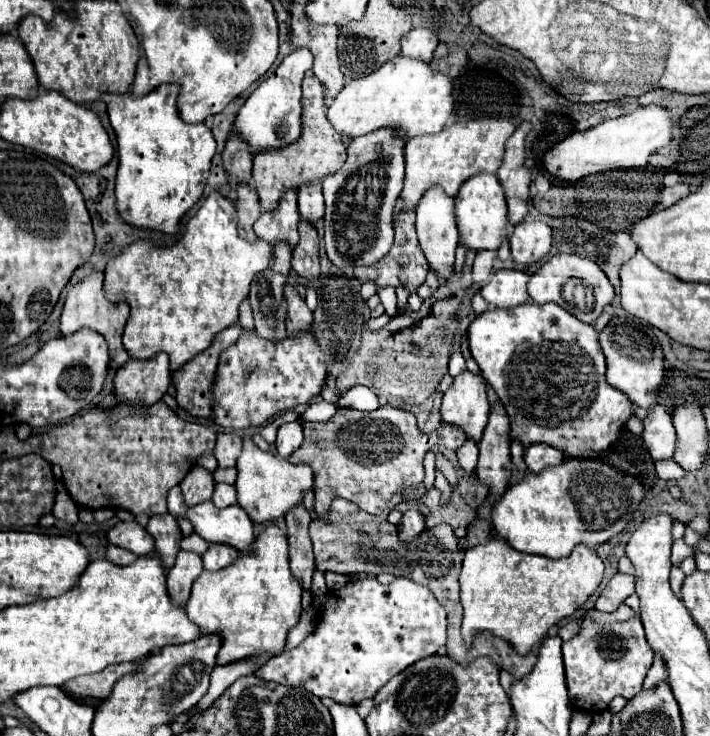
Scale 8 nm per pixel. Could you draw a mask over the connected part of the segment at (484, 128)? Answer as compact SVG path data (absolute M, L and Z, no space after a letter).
M485 117L485 119L459 119L443 131L427 137L411 137L405 145L405 187L401 197L405 201L405 209L415 209L421 195L431 185L441 185L447 195L455 197L459 185L467 181L471 175L481 171L495 173L501 167L505 157L505 143L515 131L515 123L503 117Z

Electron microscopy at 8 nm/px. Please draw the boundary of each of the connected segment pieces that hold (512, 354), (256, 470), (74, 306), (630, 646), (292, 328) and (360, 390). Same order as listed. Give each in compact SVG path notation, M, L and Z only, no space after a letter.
M527 301L515 309L489 309L481 315L477 315L469 329L467 329L467 339L469 339L469 349L471 349L471 355L473 359L477 361L485 381L495 389L497 397L501 399L503 407L507 409L507 415L511 417L511 437L517 437L521 439L521 443L527 447L531 443L547 443L547 445L553 445L557 449L561 449L565 455L569 457L595 457L599 451L605 451L609 449L617 435L619 435L619 429L625 425L625 421L633 415L633 403L629 401L629 397L625 393L621 393L619 389L611 387L607 381L605 381L605 357L603 357L603 351L599 347L599 339L597 339L597 331L579 321L577 317L573 317L571 313L567 313L565 309L561 309L559 305L555 303L547 303L547 305L539 305L535 301Z
M251 437L243 439L243 449L237 461L237 481L235 481L235 489L237 489L237 503L247 511L247 515L255 521L255 523L269 523L275 517L283 517L293 505L297 505L303 499L303 491L311 489L313 485L313 471L307 465L293 465L289 463L285 457L279 457L273 451L263 451L259 449Z
M93 271L85 279L81 279L77 285L73 285L67 293L63 313L61 313L61 333L71 335L81 327L89 327L97 333L101 333L107 343L109 343L109 353L111 353L111 365L121 367L127 361L127 351L123 351L121 337L123 337L123 327L129 317L129 305L125 301L109 301L103 289L103 273Z
M621 603L613 613L587 611L579 633L563 643L563 661L571 707L585 713L599 713L607 709L613 697L621 695L629 699L641 691L643 679L653 663L653 653L647 645L639 613Z
M285 285L285 303L287 303L287 317L285 317L285 325L287 325L287 333L295 333L301 329L311 329L311 321L313 321L313 313L309 311L309 307L305 305L305 301L299 297L297 289L293 285Z
M365 385L351 387L345 395L339 397L339 407L353 407L361 411L373 411L379 407L379 397L373 393L373 389Z

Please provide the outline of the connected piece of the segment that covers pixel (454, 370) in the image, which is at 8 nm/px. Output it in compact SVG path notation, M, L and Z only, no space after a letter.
M453 351L449 357L449 375L459 375L465 369L465 359L461 355L461 351Z

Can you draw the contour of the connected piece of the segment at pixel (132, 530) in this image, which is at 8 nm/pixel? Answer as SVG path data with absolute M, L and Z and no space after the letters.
M121 521L107 532L107 540L117 547L129 549L135 555L151 553L155 549L155 539L135 521Z

